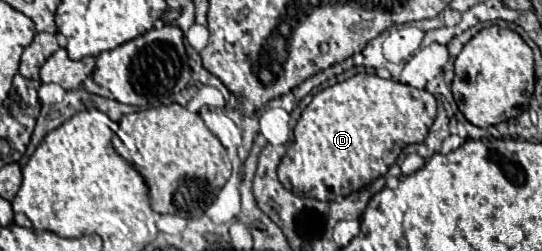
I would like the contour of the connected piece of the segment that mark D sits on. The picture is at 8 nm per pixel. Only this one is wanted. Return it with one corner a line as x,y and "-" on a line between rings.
357,73
355,77
323,89
301,113
295,125
295,139
289,145
279,165
279,181
297,197
319,201
333,201
339,195
349,195
377,177
385,175
397,161
403,147
423,143
435,119
435,97
425,89
415,89
391,79
381,79
371,73

